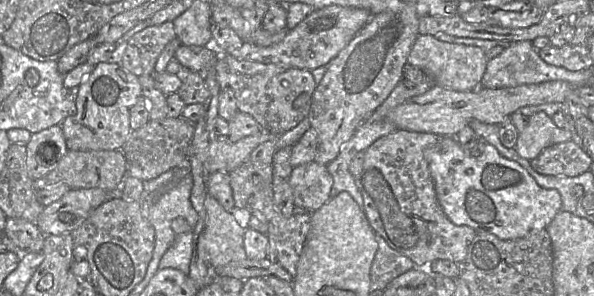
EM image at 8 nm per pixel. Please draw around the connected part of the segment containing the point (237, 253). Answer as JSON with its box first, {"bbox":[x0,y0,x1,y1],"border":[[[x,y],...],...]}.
{"bbox":[200,193,247,271],"border":[[[208,193],[205,198],[206,222],[200,243],[209,256],[211,271],[233,262],[244,261],[247,258],[244,249],[245,228],[242,227],[232,211],[226,211],[219,202]]]}

